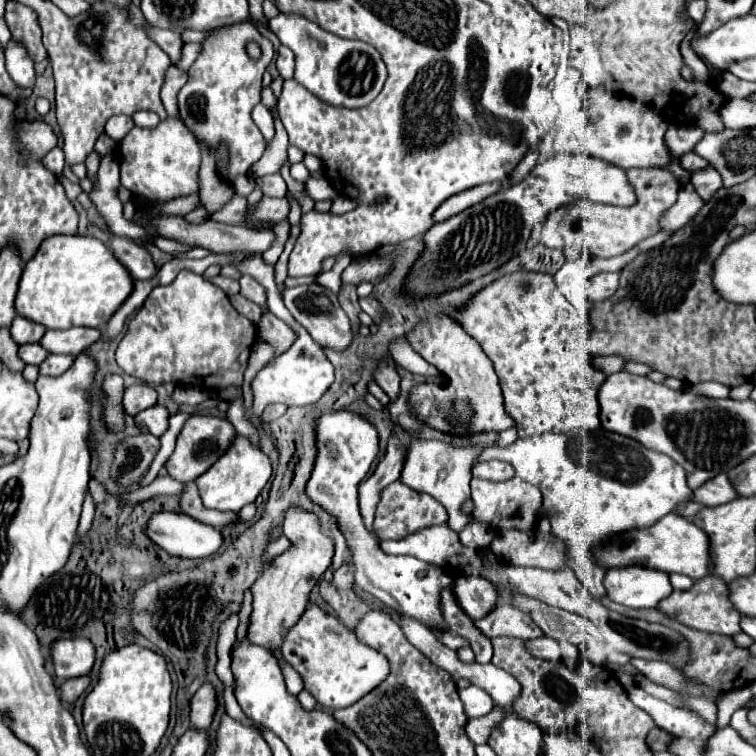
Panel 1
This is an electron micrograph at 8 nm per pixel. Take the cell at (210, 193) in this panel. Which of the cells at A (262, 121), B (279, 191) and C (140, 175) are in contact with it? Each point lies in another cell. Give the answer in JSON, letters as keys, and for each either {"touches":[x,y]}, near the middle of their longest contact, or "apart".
{"A":"apart","B":"apart","C":{"touches":[199,166]}}

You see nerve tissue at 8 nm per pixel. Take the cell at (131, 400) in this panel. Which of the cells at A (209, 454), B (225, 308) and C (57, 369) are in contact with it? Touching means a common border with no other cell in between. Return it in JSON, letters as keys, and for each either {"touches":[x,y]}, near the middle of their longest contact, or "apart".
{"A":"apart","B":{"touches":[144,382]},"C":"apart"}

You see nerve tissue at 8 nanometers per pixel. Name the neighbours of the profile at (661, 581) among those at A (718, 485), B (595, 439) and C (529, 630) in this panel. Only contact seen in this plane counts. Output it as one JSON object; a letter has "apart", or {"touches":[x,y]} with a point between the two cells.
{"A":"apart","B":{"touches":[603,582]},"C":"apart"}

